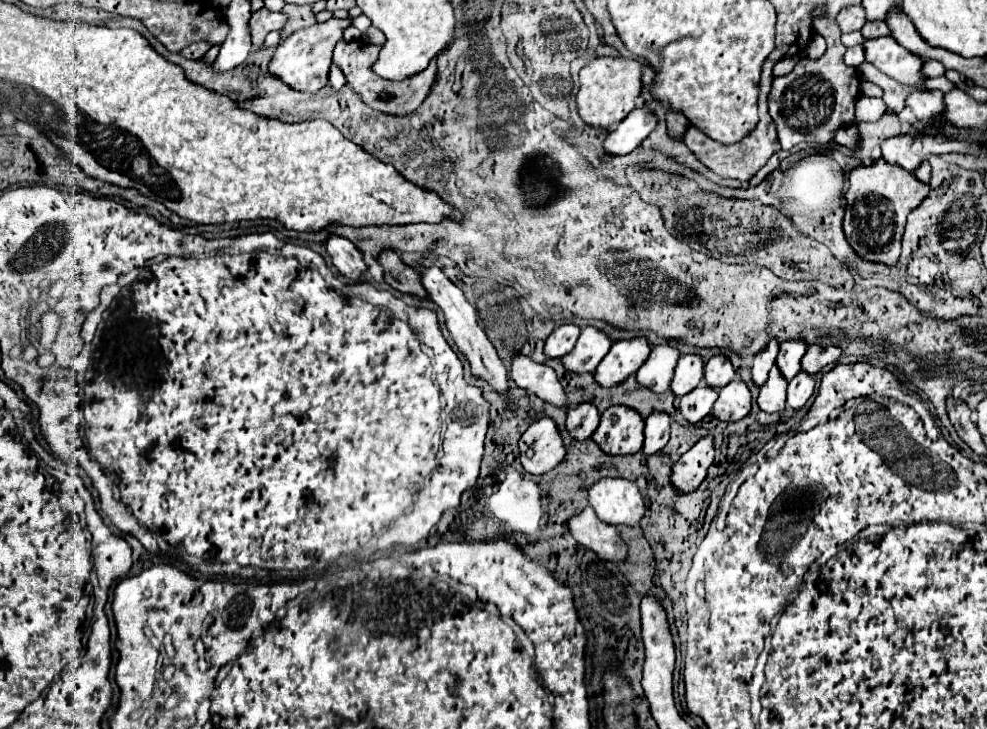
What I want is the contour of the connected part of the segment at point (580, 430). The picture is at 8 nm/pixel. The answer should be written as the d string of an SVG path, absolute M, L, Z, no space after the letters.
M581 402L567 412L567 430L575 440L589 438L599 426L599 412L593 402Z

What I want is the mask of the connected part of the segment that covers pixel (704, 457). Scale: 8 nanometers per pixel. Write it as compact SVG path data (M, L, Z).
M707 434L707 436L699 438L697 444L693 448L689 448L673 464L673 476L671 476L673 486L681 492L695 490L703 482L707 468L713 464L713 452L715 452L713 436Z

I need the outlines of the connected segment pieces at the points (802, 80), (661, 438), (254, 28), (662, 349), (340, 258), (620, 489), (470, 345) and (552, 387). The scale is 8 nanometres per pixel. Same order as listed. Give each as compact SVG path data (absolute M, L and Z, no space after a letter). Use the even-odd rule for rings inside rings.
M817 22L817 34L827 40L827 50L819 60L801 58L791 74L775 78L769 92L769 114L777 126L777 138L783 150L791 150L799 142L833 142L839 128L855 122L855 104L861 96L859 72L843 62L845 46L841 44L841 30L835 22Z
M657 410L645 418L645 444L643 444L645 454L655 454L665 448L669 440L669 424L671 414L663 410Z
M261 8L257 12L253 12L251 16L251 38L253 38L253 46L261 46L265 36L271 30L279 30L283 28L287 22L285 12L271 12L267 8Z
M671 344L653 346L647 362L637 370L637 382L651 388L653 392L665 392L671 386L673 370L679 360L679 350Z
M331 232L327 236L325 244L327 244L327 252L331 254L331 260L333 260L335 268L341 274L345 274L351 280L357 280L365 272L367 266L363 262L363 256L361 256L357 246L349 238Z
M601 478L589 486L589 504L603 522L637 526L645 502L639 488L627 478Z
M437 266L421 268L421 270L419 270L419 276L421 276L421 284L423 284L425 292L429 294L429 298L445 312L447 328L449 328L455 344L459 346L459 350L461 350L461 352L465 354L465 358L469 360L471 372L473 372L475 376L485 378L497 392L505 392L505 390L509 388L509 384L507 384L507 370L505 370L505 366L501 364L501 360L499 360L493 344L489 342L485 330L477 324L477 312L475 312L475 308L467 302L467 298L463 296L461 288L459 288L457 284L453 284L453 282L441 272L441 268L437 268Z
M515 354L511 358L511 380L519 386L525 388L527 392L537 394L539 398L555 404L555 406L565 406L565 392L557 380L557 374L553 368L545 364L533 362L525 354Z

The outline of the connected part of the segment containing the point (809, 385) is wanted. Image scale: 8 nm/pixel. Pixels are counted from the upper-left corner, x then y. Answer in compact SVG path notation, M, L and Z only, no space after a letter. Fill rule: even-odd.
M799 370L787 388L787 406L793 410L803 408L815 390L815 378L805 370Z

